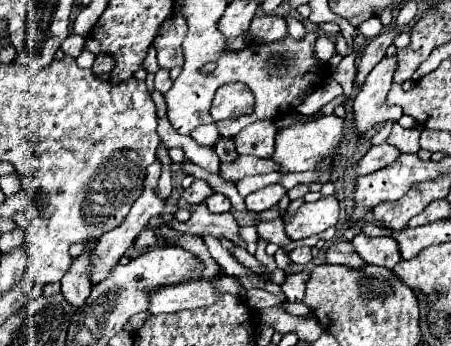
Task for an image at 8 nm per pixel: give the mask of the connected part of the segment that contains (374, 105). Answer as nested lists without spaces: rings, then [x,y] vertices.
[[[386,57],[382,59],[366,77],[362,91],[356,95],[352,103],[354,111],[354,129],[364,135],[378,123],[386,121],[388,117],[388,105],[386,95],[392,85],[392,75],[396,69],[396,59]]]

